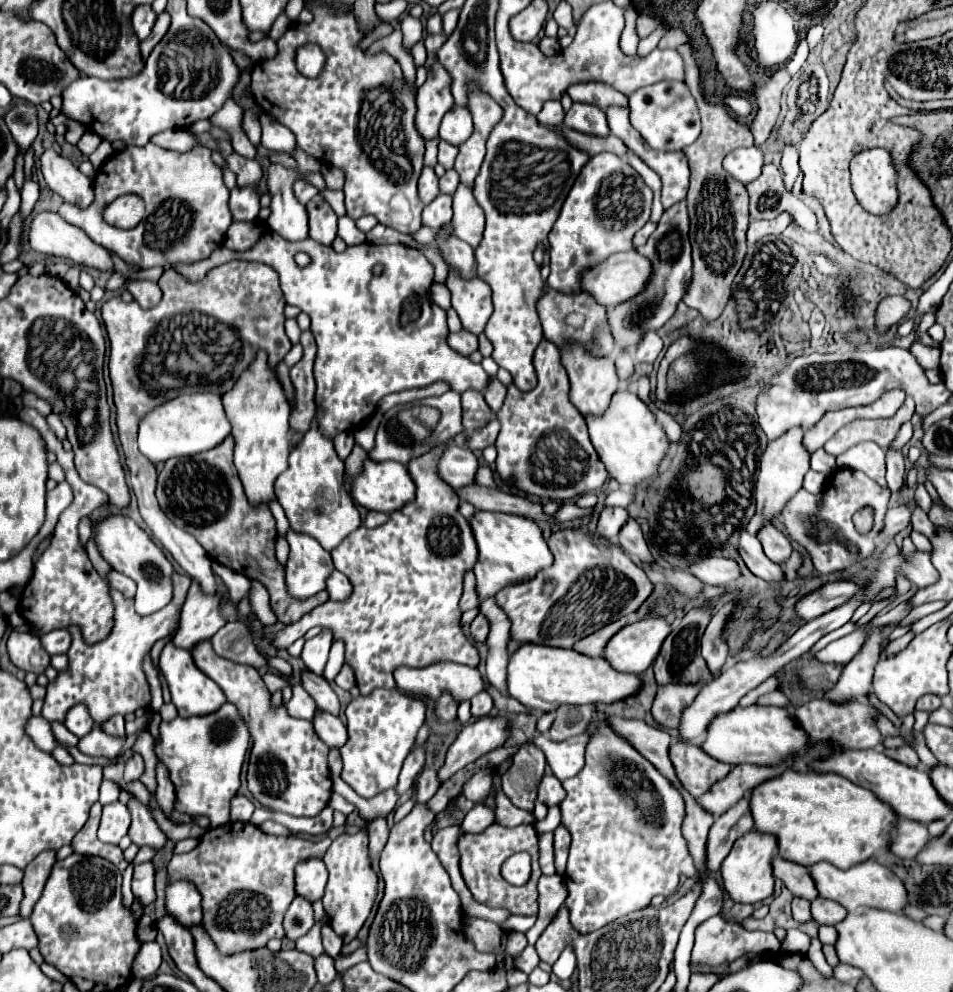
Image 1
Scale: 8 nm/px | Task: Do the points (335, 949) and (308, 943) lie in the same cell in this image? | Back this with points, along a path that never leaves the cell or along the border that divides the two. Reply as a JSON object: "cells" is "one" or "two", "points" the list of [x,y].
{"cells":"two","points":[[325,953],[324,947],[322,945],[321,932],[324,926],[330,925]]}

